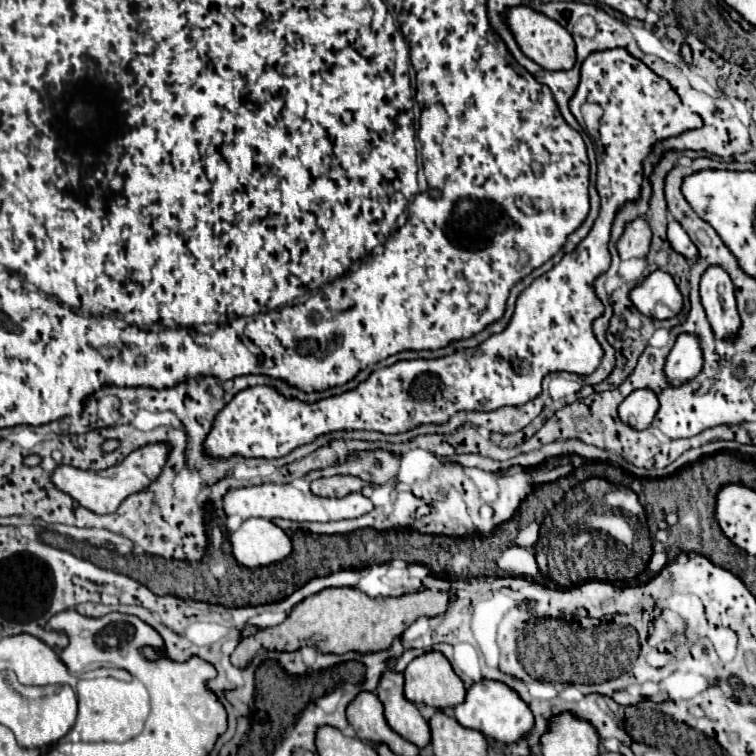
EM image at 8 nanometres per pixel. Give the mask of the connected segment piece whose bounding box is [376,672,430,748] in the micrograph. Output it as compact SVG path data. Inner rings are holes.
M386 672L376 694L384 704L384 716L390 728L418 748L424 748L430 742L430 726L418 708L404 698L404 676L400 672Z

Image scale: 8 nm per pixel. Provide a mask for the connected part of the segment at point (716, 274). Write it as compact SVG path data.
M710 266L704 272L700 280L700 296L714 336L720 340L734 338L742 320L736 310L734 284L720 266Z

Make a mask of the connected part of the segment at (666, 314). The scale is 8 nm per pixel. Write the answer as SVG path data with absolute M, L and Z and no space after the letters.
M656 270L630 292L634 306L648 318L668 320L682 312L684 300L670 274Z

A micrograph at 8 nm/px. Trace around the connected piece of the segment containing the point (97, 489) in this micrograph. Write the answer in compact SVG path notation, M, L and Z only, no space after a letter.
M148 444L138 450L134 450L130 456L126 456L120 464L110 466L106 470L80 470L74 466L58 466L52 472L52 484L70 494L80 506L92 510L94 514L110 514L114 512L122 500L126 500L130 494L140 492L148 488L160 474L162 466L166 464L168 446L166 444Z

